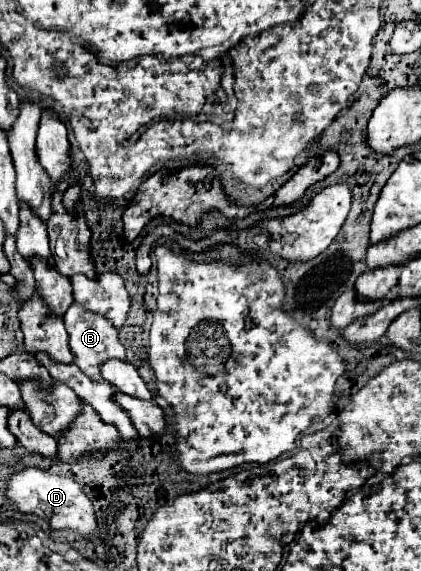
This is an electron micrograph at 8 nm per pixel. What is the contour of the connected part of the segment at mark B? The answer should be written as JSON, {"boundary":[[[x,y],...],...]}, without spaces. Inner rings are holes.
{"boundary":[[[72,303],[70,309],[64,313],[64,325],[70,337],[70,351],[76,357],[76,365],[82,369],[82,373],[86,373],[86,377],[90,377],[92,381],[102,381],[100,375],[100,367],[102,361],[108,359],[120,359],[126,361],[126,349],[118,339],[118,331],[114,329],[114,325],[110,325],[106,319],[102,319],[96,313],[86,311],[84,307],[80,307],[78,303]]]}

